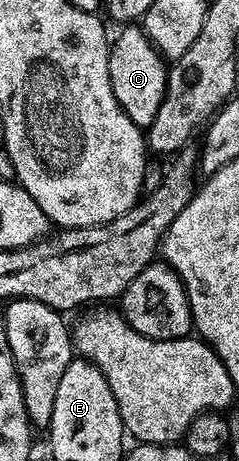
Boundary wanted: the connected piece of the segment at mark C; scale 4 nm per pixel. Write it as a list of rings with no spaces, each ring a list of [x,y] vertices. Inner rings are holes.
[[[127,25],[119,36],[114,36],[110,44],[109,81],[113,85],[113,97],[125,109],[129,121],[138,127],[147,128],[153,125],[153,117],[157,117],[157,109],[161,109],[161,101],[167,88],[168,64],[157,48],[151,44],[149,37],[139,25]]]

